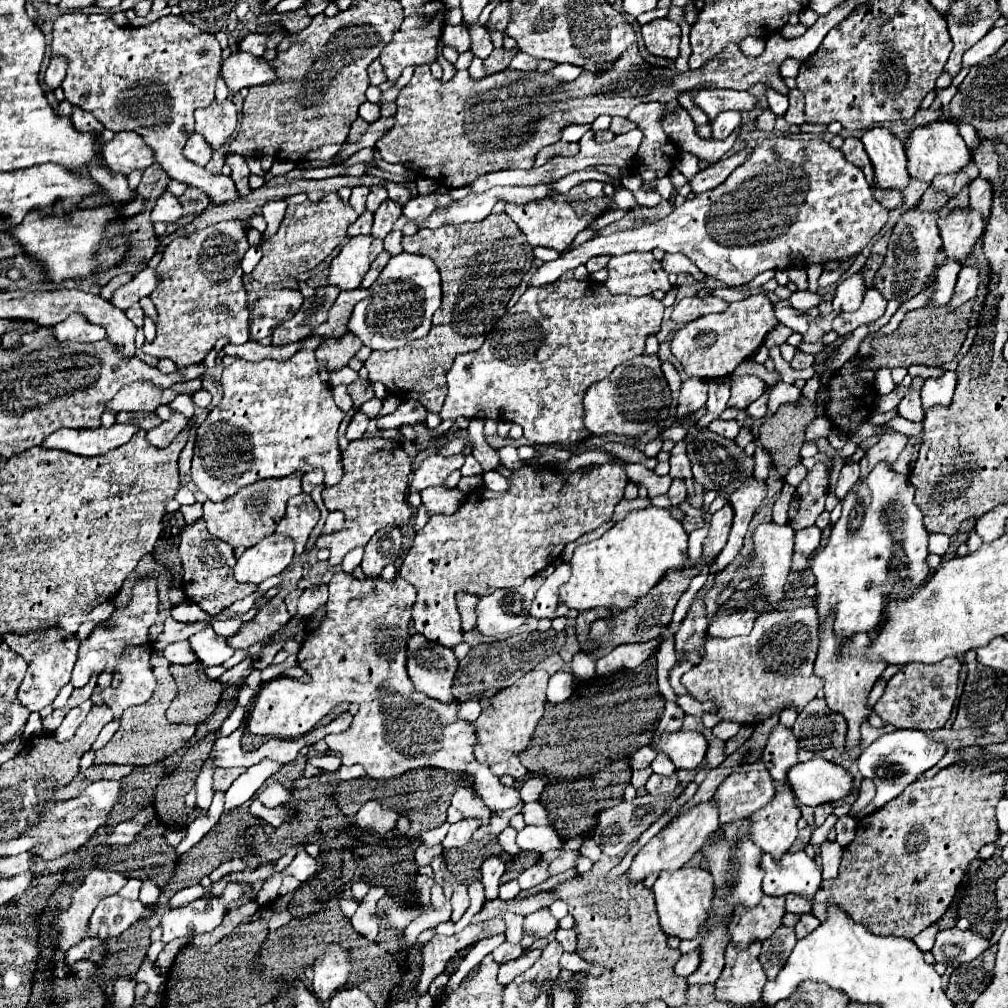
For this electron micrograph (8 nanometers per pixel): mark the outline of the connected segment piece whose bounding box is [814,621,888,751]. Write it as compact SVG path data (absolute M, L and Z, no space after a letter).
M826 621L820 629L820 653L818 661L814 665L814 673L824 679L824 699L830 711L844 715L848 723L848 733L846 733L846 749L854 749L860 743L860 725L868 721L872 709L866 707L868 695L874 687L874 683L880 679L884 669L888 667L888 661L870 661L866 657L866 649L870 647L870 637L868 635L858 635L852 641L848 641L844 647L836 647L834 641L834 631L830 629L830 621Z

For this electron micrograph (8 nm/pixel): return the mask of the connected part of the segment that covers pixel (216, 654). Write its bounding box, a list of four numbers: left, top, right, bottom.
[188,627,234,667]

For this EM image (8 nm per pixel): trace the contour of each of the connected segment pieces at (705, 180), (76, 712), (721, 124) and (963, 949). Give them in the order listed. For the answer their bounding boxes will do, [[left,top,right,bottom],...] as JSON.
[[690,149,750,193],[54,699,92,741],[712,113,742,139],[932,927,988,965]]

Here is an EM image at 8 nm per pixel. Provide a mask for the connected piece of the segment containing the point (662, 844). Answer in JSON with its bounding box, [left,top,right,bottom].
[628,799,720,881]

